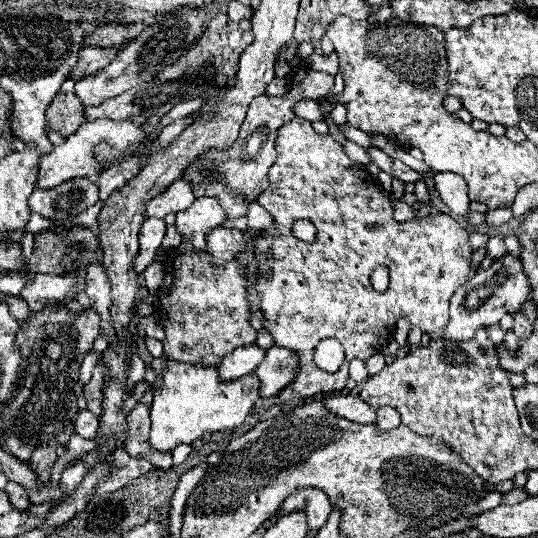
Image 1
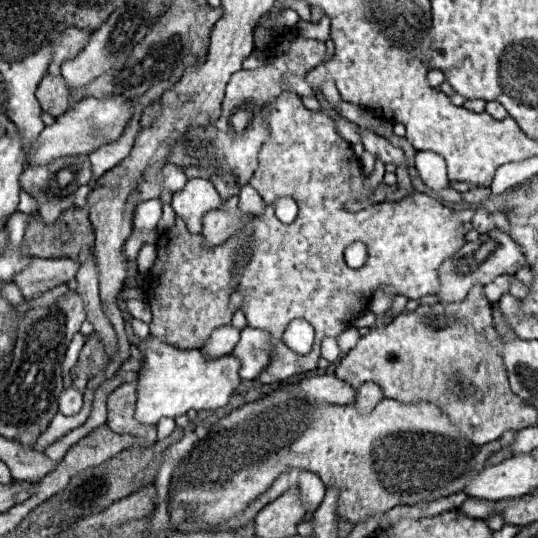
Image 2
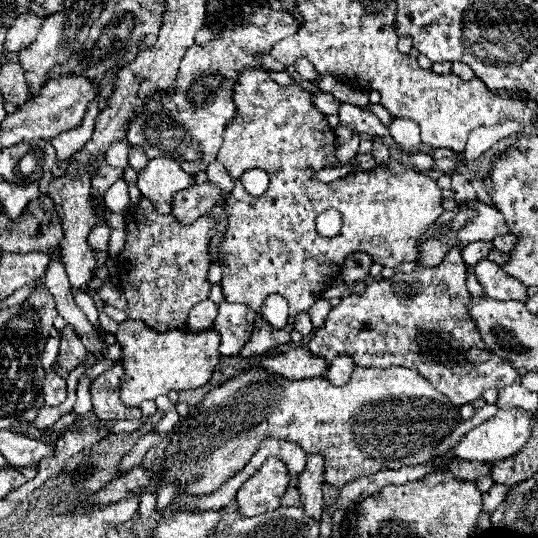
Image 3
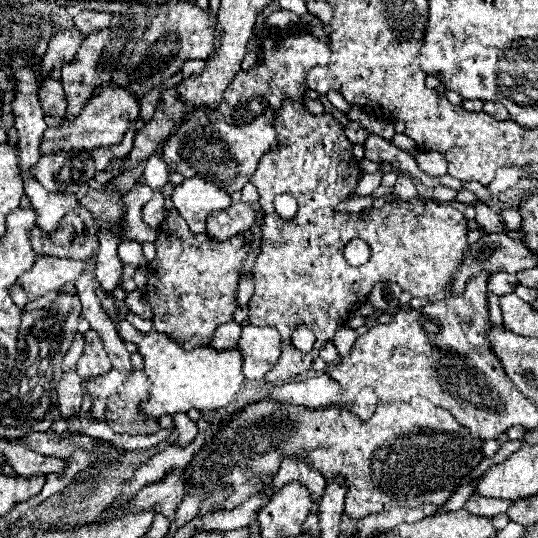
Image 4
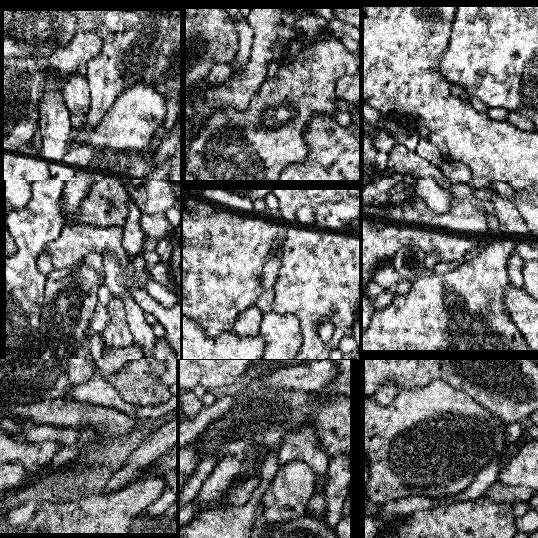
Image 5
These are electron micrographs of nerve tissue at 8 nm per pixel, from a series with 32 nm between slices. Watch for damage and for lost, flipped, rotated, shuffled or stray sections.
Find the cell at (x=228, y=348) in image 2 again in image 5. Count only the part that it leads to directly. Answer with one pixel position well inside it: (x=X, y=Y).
(x=249, y=323)

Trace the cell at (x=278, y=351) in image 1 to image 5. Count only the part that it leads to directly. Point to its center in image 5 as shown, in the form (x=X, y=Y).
(x=284, y=337)

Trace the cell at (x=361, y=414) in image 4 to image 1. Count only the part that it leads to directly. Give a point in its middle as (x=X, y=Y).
(x=387, y=418)

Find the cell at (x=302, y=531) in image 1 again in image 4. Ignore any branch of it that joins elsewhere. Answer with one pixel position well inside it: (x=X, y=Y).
(x=283, y=517)

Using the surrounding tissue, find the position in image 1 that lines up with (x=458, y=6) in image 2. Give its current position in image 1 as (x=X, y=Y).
(x=472, y=38)

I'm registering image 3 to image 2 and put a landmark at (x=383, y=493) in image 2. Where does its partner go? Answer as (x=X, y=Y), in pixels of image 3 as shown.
(x=366, y=458)

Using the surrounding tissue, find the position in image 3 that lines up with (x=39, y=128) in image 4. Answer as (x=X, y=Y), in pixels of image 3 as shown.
(x=0, y=116)

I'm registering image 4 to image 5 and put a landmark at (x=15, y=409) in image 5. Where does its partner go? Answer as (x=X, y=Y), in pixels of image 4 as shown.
(x=5, y=441)

